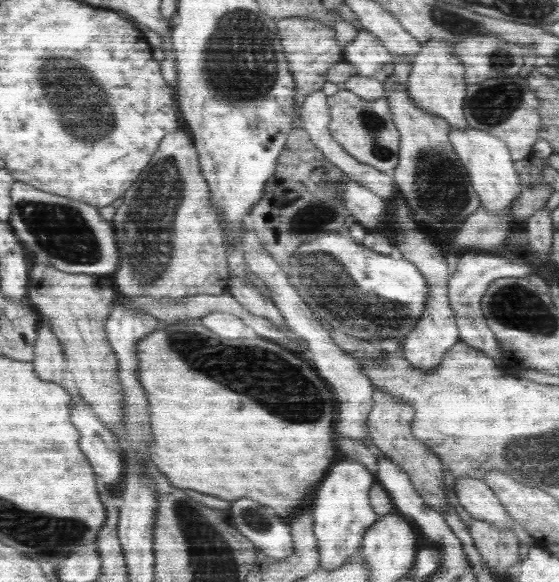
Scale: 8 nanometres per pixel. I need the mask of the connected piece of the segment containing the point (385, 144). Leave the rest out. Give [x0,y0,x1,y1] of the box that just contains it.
[326,89,400,173]

